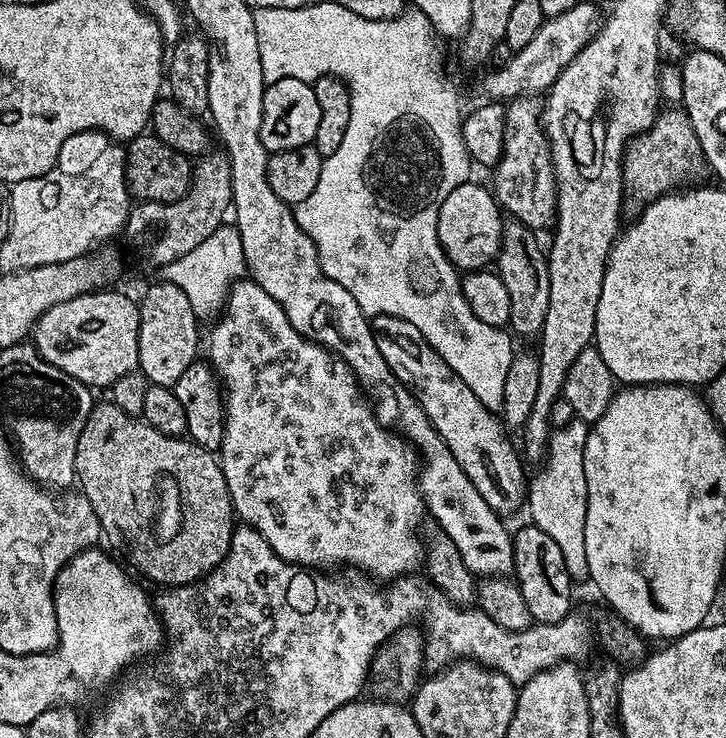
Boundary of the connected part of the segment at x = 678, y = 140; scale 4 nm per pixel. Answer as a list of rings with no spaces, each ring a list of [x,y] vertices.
[[[676,106],[664,111],[657,115],[656,121],[641,136],[635,136],[624,150],[624,194],[637,206],[648,204],[665,192],[673,191],[677,187],[676,180],[684,180],[705,167],[704,155],[692,123],[688,121],[687,112]]]

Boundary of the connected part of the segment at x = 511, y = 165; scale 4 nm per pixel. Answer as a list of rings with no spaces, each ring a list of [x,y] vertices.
[[[535,95],[519,96],[517,100],[507,101],[504,110],[504,149],[500,160],[491,169],[490,191],[496,203],[511,219],[521,220],[533,230],[541,230],[556,219],[556,179],[552,173],[552,156],[548,153],[548,139],[544,137],[542,123],[542,104]]]

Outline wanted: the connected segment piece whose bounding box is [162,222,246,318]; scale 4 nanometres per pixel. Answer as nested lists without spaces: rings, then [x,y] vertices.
[[[231,223],[221,224],[214,234],[210,234],[210,238],[206,238],[206,242],[198,242],[198,246],[194,246],[188,254],[163,265],[162,272],[167,283],[178,286],[178,290],[190,298],[190,306],[194,306],[197,317],[215,317],[223,309],[233,284],[246,272],[238,230]]]

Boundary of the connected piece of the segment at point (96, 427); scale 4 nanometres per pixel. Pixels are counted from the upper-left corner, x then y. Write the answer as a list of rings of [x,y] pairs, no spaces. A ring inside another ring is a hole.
[[[100,402],[93,403],[92,412],[86,418],[86,426],[82,426],[82,434],[78,434],[76,480],[78,481],[78,488],[80,484],[79,491],[88,499],[90,506],[94,506],[94,514],[98,514],[101,533],[103,533],[106,540],[109,540],[114,547],[120,548],[121,554],[119,553],[119,555],[123,557],[129,565],[132,563],[133,566],[141,572],[139,575],[143,577],[145,581],[153,580],[156,584],[164,584],[160,586],[195,584],[196,581],[204,577],[207,572],[212,571],[212,569],[218,567],[218,565],[224,561],[224,556],[228,553],[234,531],[234,523],[232,524],[232,520],[234,521],[234,513],[232,511],[230,490],[226,486],[226,478],[220,469],[219,459],[217,459],[213,453],[207,452],[205,448],[192,443],[191,440],[184,436],[162,434],[162,430],[150,426],[143,418],[126,415],[117,404],[111,402],[105,402],[105,404],[100,404]]]

